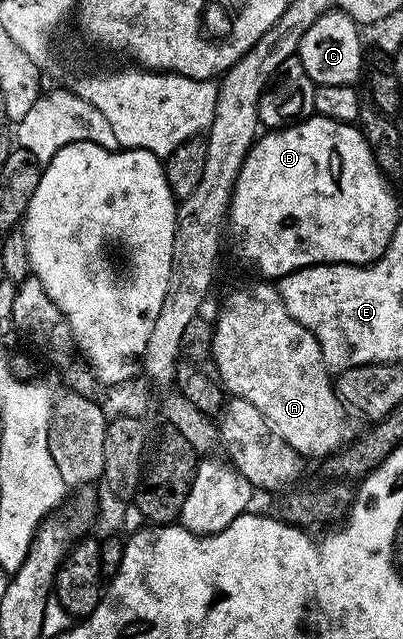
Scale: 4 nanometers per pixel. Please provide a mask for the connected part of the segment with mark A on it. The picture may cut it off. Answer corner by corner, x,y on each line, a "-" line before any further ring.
255,280
252,286
239,286
227,294
219,319
214,319
213,366
219,369
217,378
228,395
244,398
265,416
267,423
274,428
300,456
312,454
315,460
322,460
335,453
348,441
352,433
347,423
347,410
333,381
329,363
323,357
323,350
315,334
304,328
285,308
283,297
270,281

